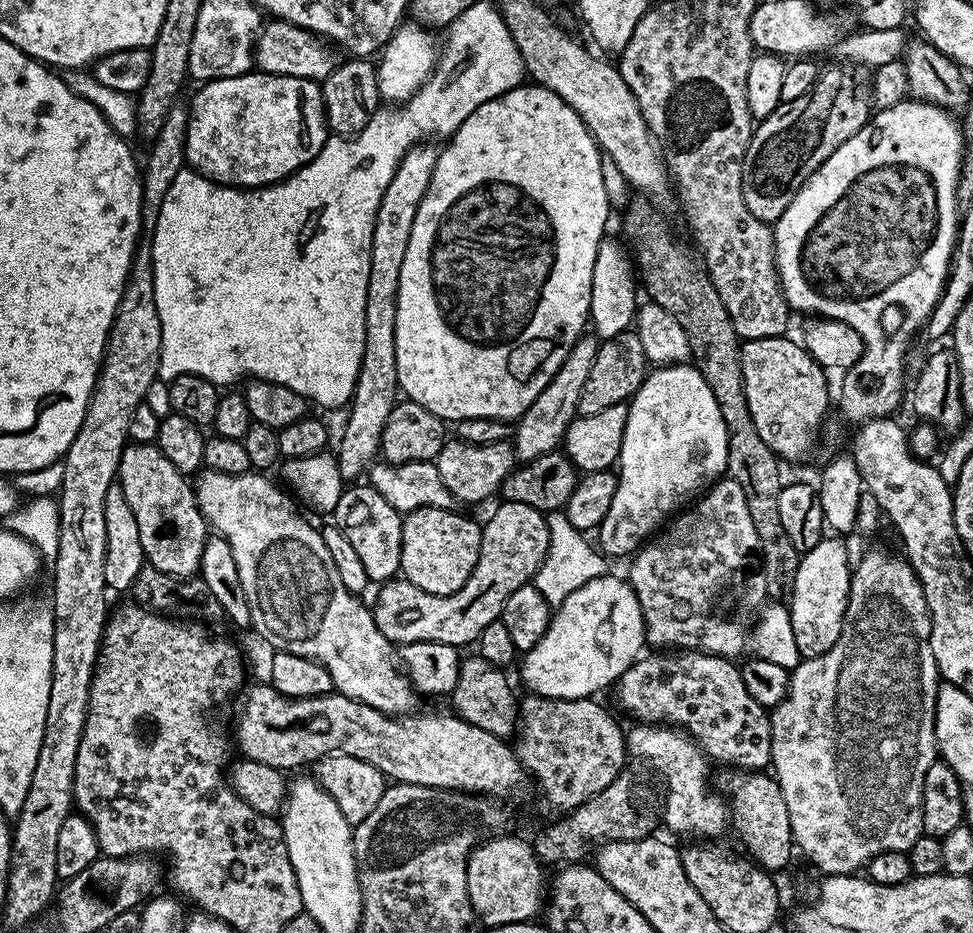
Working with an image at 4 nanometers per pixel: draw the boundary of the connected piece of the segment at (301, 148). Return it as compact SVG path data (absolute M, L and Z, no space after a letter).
M253 70L234 78L210 80L197 88L200 89L197 90L196 97L193 98L192 104L190 103L188 108L188 129L184 143L184 158L189 169L199 172L207 180L213 180L215 184L226 184L234 188L265 188L268 184L276 184L280 180L286 180L303 164L308 164L319 154L325 140L330 135L324 119L324 94L321 85L315 80L294 78L293 76L275 76L269 72Z

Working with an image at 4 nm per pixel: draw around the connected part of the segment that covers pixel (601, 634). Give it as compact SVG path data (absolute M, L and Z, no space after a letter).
M612 575L596 576L586 582L586 586L578 586L578 590L574 590L574 594L570 594L570 598L566 598L553 611L546 634L538 638L531 650L523 653L519 661L520 676L529 693L551 700L587 700L595 697L595 692L600 692L603 688L611 689L620 675L640 659L646 648L642 606L627 579L619 580Z

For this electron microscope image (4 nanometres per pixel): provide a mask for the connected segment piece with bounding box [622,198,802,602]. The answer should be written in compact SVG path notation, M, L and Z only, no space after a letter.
M636 198L631 201L627 211L623 213L624 232L627 243L634 253L634 264L642 278L642 288L649 292L651 303L662 306L674 318L678 318L678 326L686 330L688 335L688 347L693 357L697 356L698 367L704 373L706 386L714 390L714 402L718 402L718 410L722 410L722 422L726 422L726 434L728 435L728 471L727 475L738 486L742 486L742 494L746 494L746 506L750 506L750 519L754 522L754 530L758 530L758 542L760 543L760 563L764 565L766 574L766 590L773 601L780 602L791 593L795 585L795 575L801 559L801 552L790 542L786 530L782 527L782 517L778 514L778 494L782 487L780 480L781 461L775 452L762 442L758 435L758 426L754 426L754 418L750 418L750 406L746 402L746 390L742 380L742 366L740 365L740 345L742 343L734 330L734 322L730 322L730 314L726 314L726 306L722 306L722 298L718 298L718 290L714 290L712 280L708 276L707 268L684 244L679 244L672 237L666 221L660 217L660 212L655 208L655 203L644 198Z

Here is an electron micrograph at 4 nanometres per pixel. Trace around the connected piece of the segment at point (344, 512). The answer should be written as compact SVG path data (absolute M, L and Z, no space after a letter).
M364 482L345 487L342 498L338 498L334 523L340 527L342 534L346 534L346 538L350 538L350 546L354 546L362 566L366 566L369 581L390 580L400 572L404 522L401 513L390 506L390 502L386 502L386 498L382 498L376 488Z

